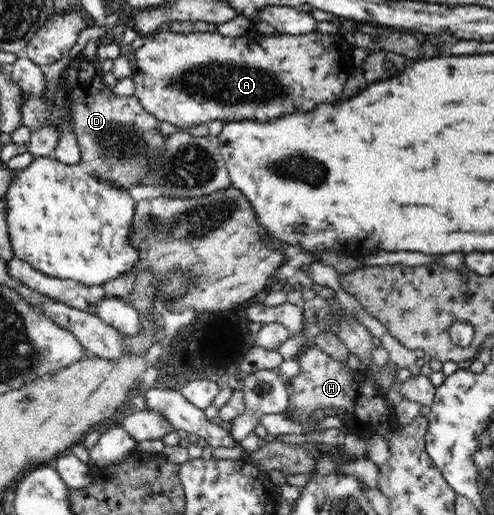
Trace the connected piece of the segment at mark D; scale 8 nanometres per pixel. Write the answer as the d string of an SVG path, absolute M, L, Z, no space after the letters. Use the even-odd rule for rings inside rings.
M119 26L114 31L115 38L110 43L98 42L96 62L88 61L82 56L71 62L61 74L53 96L47 97L47 88L43 96L30 96L26 92L21 92L21 113L23 125L29 127L31 133L35 132L47 124L46 120L54 107L54 102L61 94L60 134L70 126L79 141L80 160L83 159L93 167L95 177L129 191L133 186L142 186L142 180L148 173L148 160L160 156L167 137L163 137L158 131L161 122L151 116L151 113L145 112L138 98L134 95L117 96L112 93L111 87L103 84L102 77L105 73L100 65L107 59L114 61L121 55L122 34L125 28ZM48 101L51 105L47 105Z

